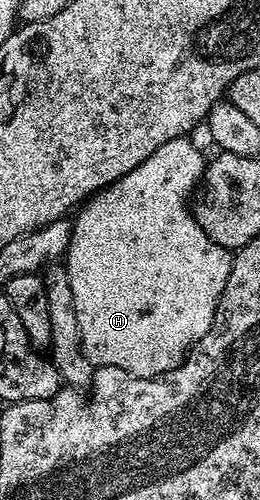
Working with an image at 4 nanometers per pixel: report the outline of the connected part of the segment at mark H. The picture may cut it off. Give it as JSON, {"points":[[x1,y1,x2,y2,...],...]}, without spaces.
{"points":[[183,137,160,145,160,149,156,149,156,153,152,153,152,157,148,157,140,165,136,165,136,169,132,169,124,177,117,179,115,183,110,183,95,195,91,195,85,203,77,208,76,214,73,216,72,241,64,256,64,266,68,273,68,281,72,281,72,301,76,301,76,321,80,325,82,348,95,368,116,365,116,369,124,369,128,373,139,375,145,379,151,379,154,375,163,375,182,364,182,360,189,355,191,347,200,337,204,337,204,333,208,333,208,329,212,325,216,305,224,293,224,285,228,281,228,273,232,269,234,261,227,248,216,245,206,236,204,229,200,229,188,203,186,207,186,198,189,197,190,190,197,183,199,186,207,164,207,160,202,159,201,153,189,143,190,141,189,138]]}

